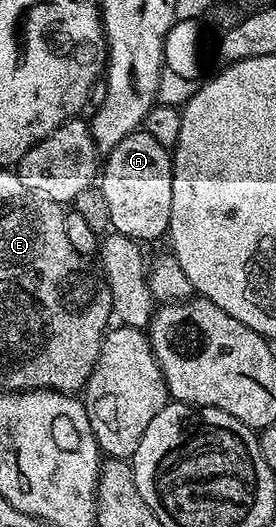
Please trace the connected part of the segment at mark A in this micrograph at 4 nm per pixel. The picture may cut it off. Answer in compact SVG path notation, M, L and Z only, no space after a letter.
M138 130L130 133L130 137L124 138L118 145L114 145L112 151L107 152L102 170L98 175L98 186L102 197L106 197L106 206L110 209L111 230L117 235L125 235L137 241L144 239L164 239L170 225L170 213L174 201L174 189L172 188L172 155L169 148L158 145L150 133Z

